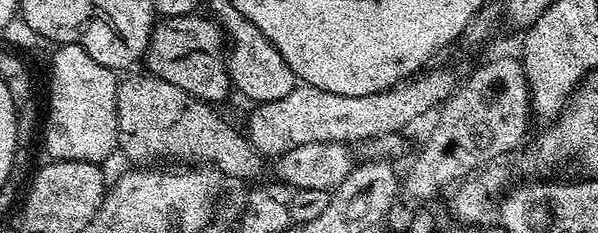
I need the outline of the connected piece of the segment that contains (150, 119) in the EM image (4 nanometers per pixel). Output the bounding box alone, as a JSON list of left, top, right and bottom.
[117,73,265,179]

